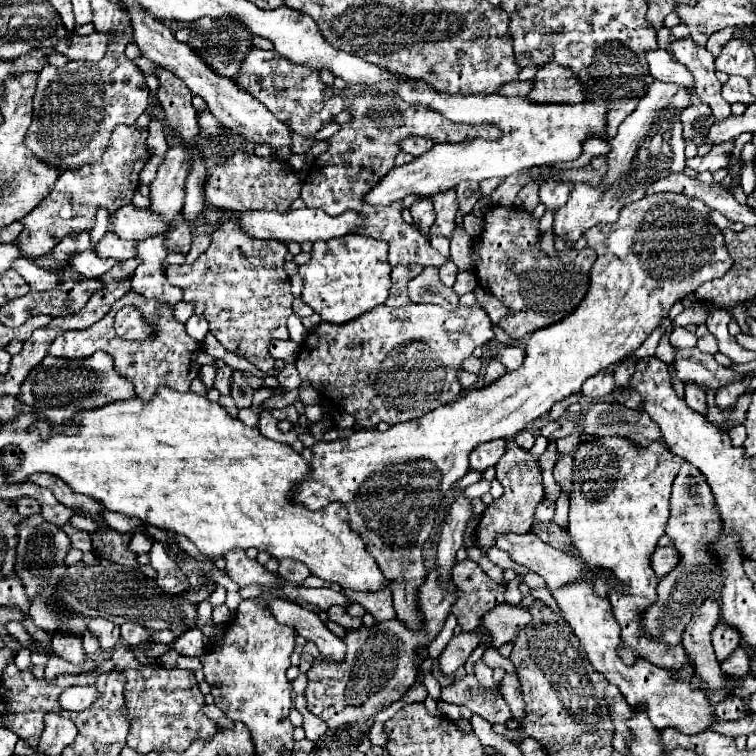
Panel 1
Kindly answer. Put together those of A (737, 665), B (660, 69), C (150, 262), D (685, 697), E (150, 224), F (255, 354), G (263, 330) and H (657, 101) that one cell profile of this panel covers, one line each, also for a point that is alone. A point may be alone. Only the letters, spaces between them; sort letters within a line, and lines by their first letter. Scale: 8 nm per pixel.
A
B
C
D
E
F G
H

